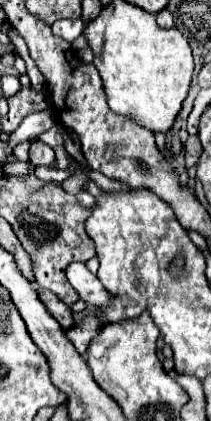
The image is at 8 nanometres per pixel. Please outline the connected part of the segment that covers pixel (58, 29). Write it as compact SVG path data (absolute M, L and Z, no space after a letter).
M56 20L50 28L52 28L54 36L60 36L68 42L74 42L82 34L84 22L82 20Z

